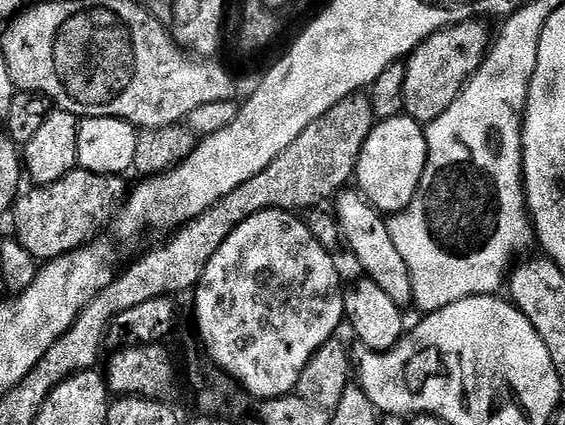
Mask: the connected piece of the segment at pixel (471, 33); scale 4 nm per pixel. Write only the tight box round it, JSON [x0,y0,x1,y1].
[403,18,489,126]

